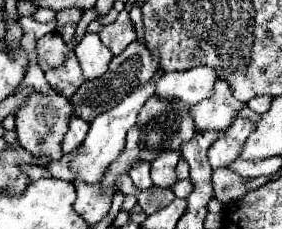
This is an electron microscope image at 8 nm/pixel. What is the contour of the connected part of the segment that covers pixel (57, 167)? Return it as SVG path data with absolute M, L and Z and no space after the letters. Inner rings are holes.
M65 155L65 157L61 157L59 161L51 161L51 163L41 165L41 167L45 167L53 177L59 177L59 179L71 181L71 173L69 173L67 163L71 163L71 155Z

